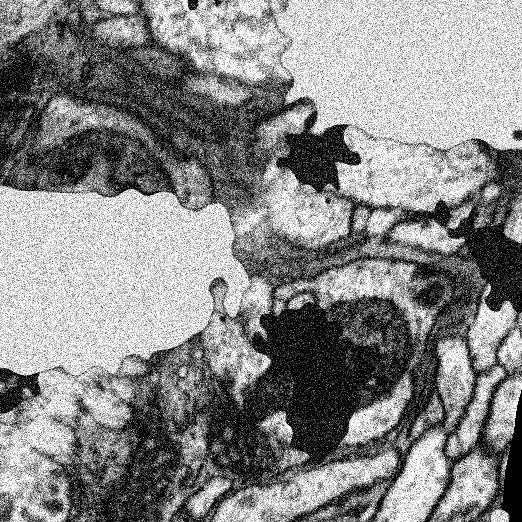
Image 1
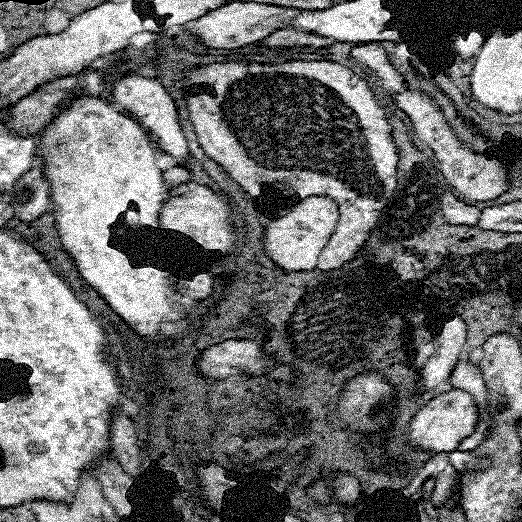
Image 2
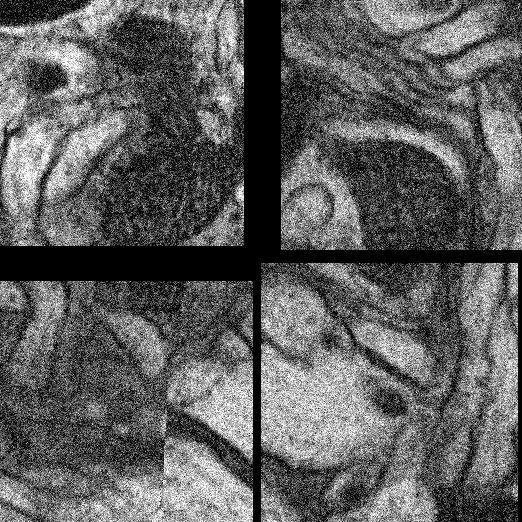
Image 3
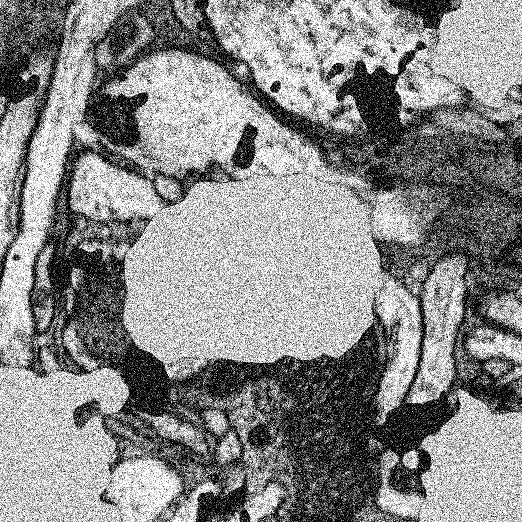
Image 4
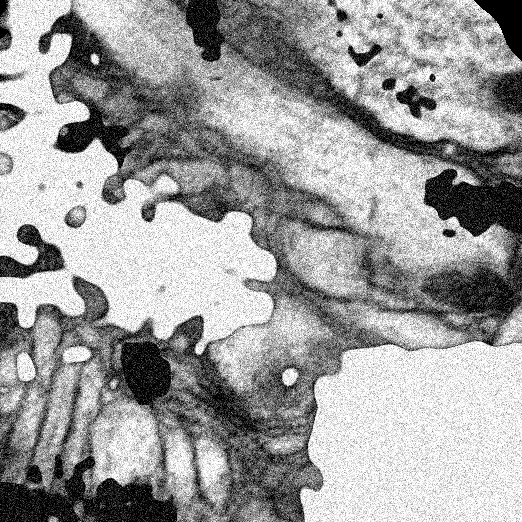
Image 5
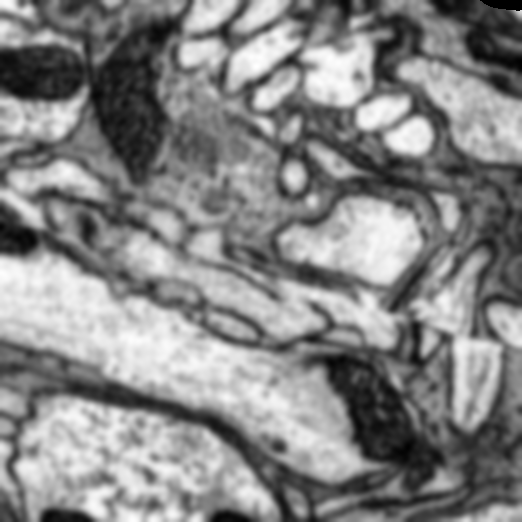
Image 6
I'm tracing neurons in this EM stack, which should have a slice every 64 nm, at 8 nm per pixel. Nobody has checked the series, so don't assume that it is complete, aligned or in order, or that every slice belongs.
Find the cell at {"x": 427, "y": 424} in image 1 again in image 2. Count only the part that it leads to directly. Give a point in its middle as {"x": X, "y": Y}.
{"x": 288, "y": 36}

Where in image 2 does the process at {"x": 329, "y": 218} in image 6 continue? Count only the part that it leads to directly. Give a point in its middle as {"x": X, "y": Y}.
{"x": 312, "y": 122}

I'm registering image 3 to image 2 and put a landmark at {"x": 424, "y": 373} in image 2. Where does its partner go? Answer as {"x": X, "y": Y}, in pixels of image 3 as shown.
{"x": 91, "y": 156}

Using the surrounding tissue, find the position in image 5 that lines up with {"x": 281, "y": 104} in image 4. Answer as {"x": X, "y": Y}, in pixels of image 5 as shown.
{"x": 397, "y": 129}

